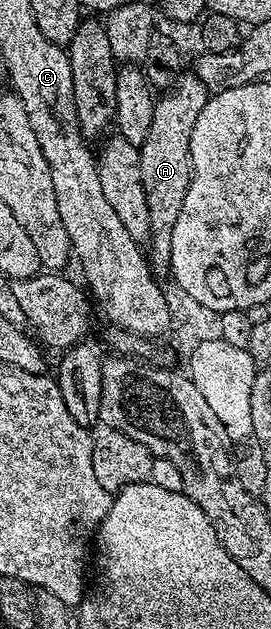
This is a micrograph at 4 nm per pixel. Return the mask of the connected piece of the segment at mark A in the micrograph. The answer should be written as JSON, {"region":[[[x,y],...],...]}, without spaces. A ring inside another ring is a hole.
{"region":[[[188,70],[185,76],[177,75],[175,77],[177,88],[173,92],[168,92],[164,97],[157,99],[154,106],[154,118],[151,123],[150,132],[146,136],[146,140],[143,145],[139,147],[140,157],[142,158],[142,186],[146,190],[146,202],[150,206],[150,230],[152,231],[150,237],[150,245],[152,244],[152,249],[147,249],[146,256],[152,265],[152,271],[156,274],[161,274],[160,272],[167,273],[171,269],[172,263],[170,262],[170,242],[172,241],[172,231],[174,230],[174,222],[178,222],[178,214],[182,210],[182,198],[186,198],[186,190],[190,186],[190,178],[192,177],[192,159],[189,158],[190,154],[190,134],[194,134],[194,122],[198,122],[198,114],[202,114],[202,106],[206,106],[206,102],[209,98],[209,91],[205,84],[202,83],[200,79],[197,78],[195,71]]]}

